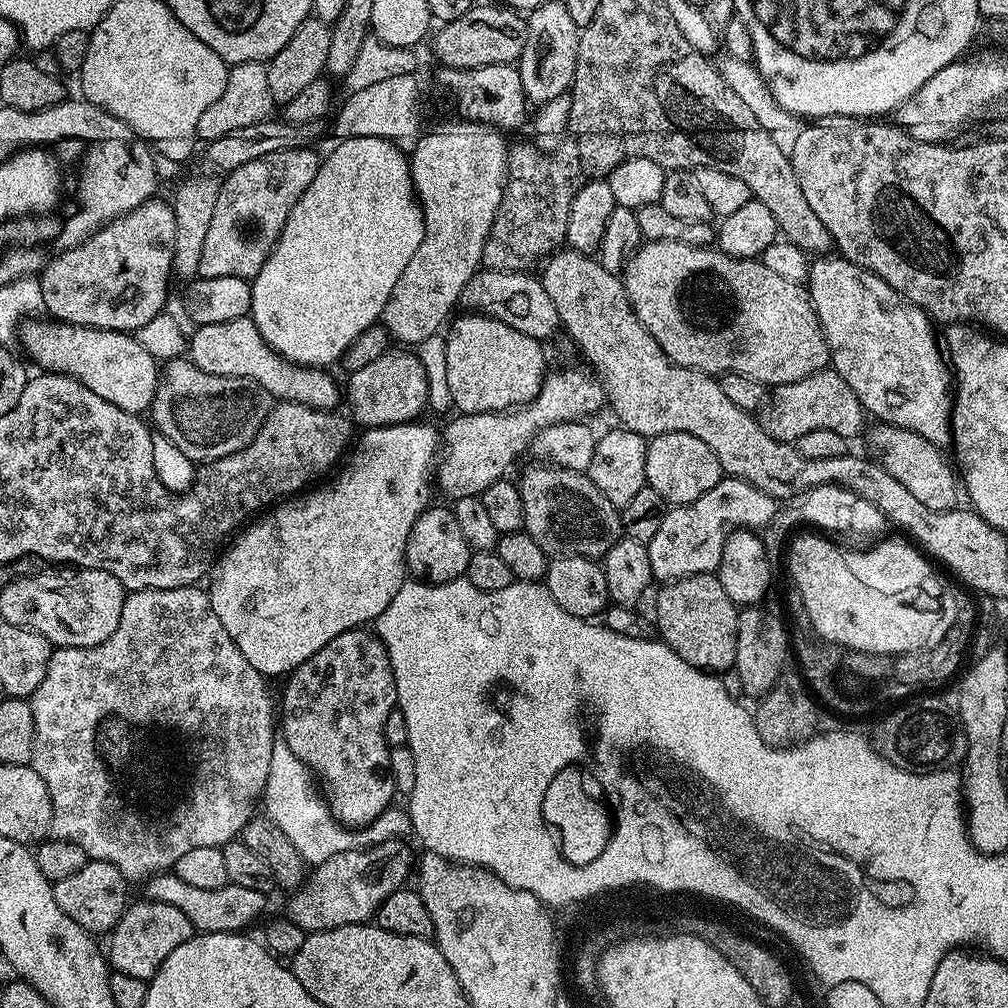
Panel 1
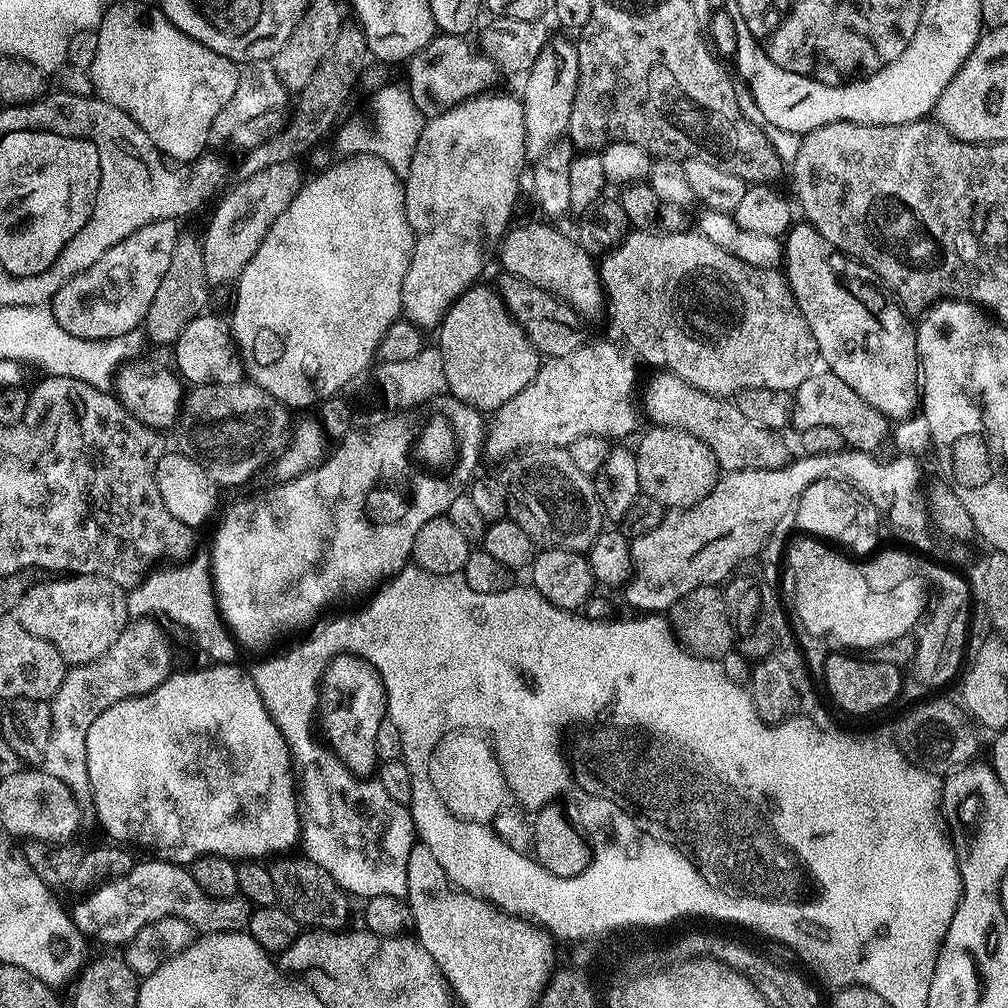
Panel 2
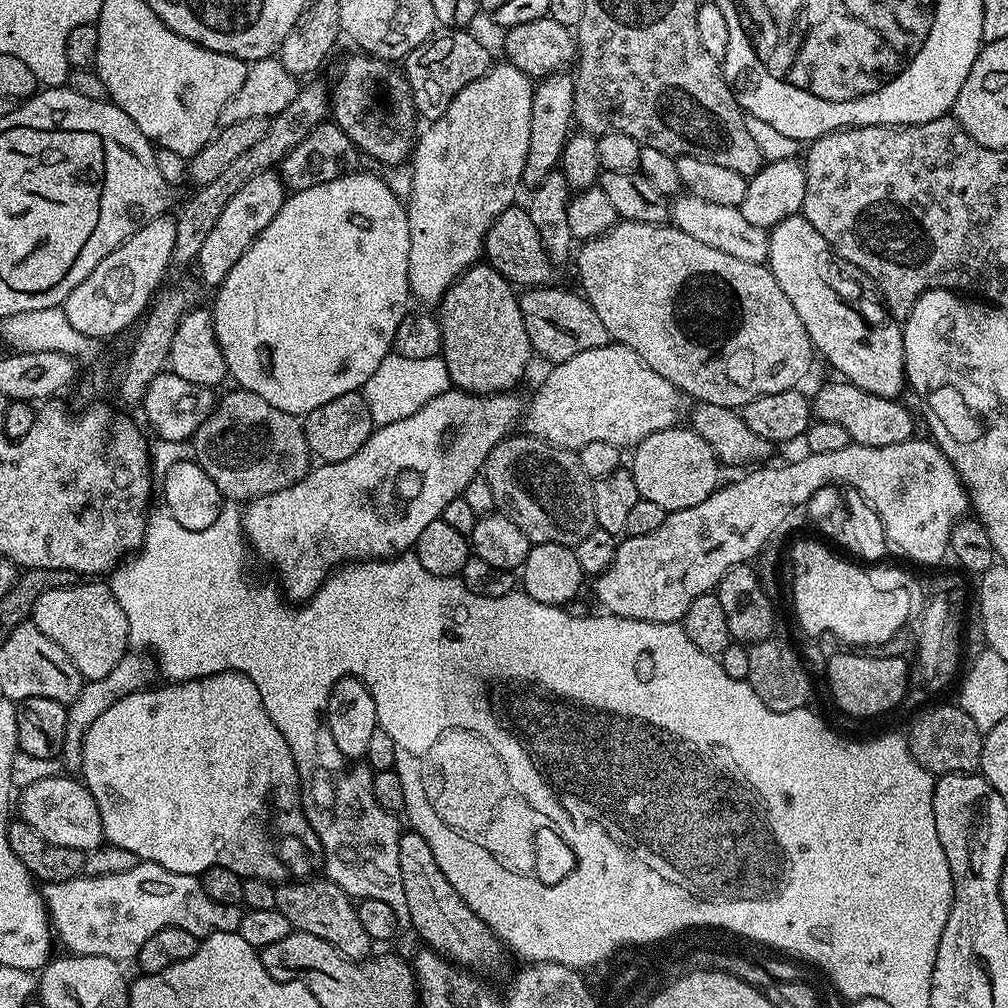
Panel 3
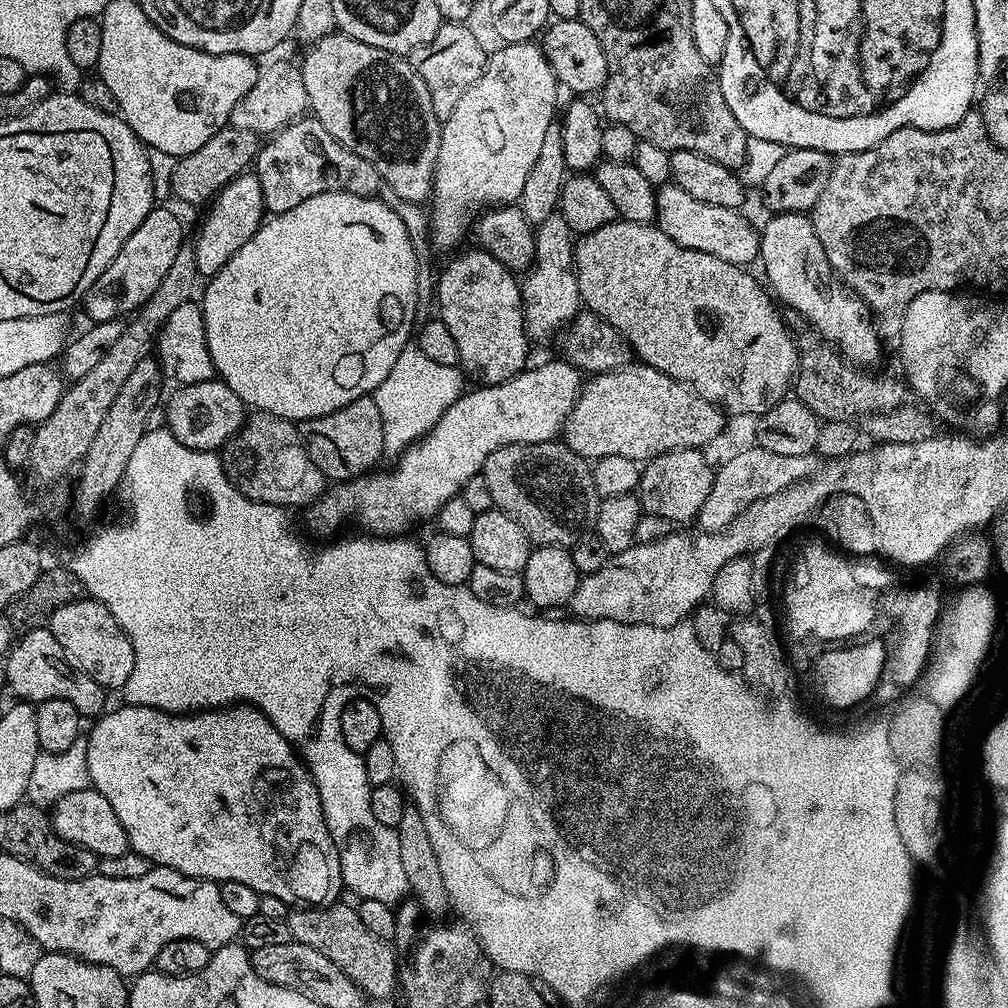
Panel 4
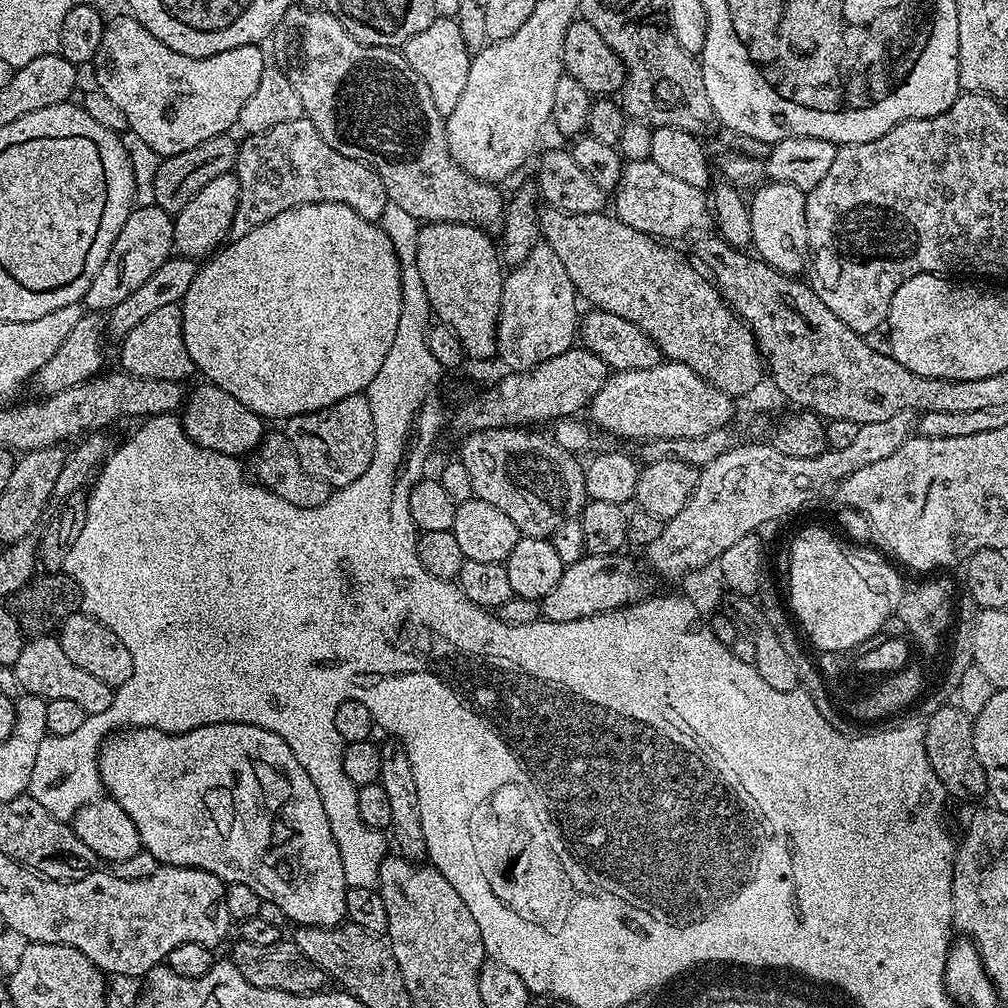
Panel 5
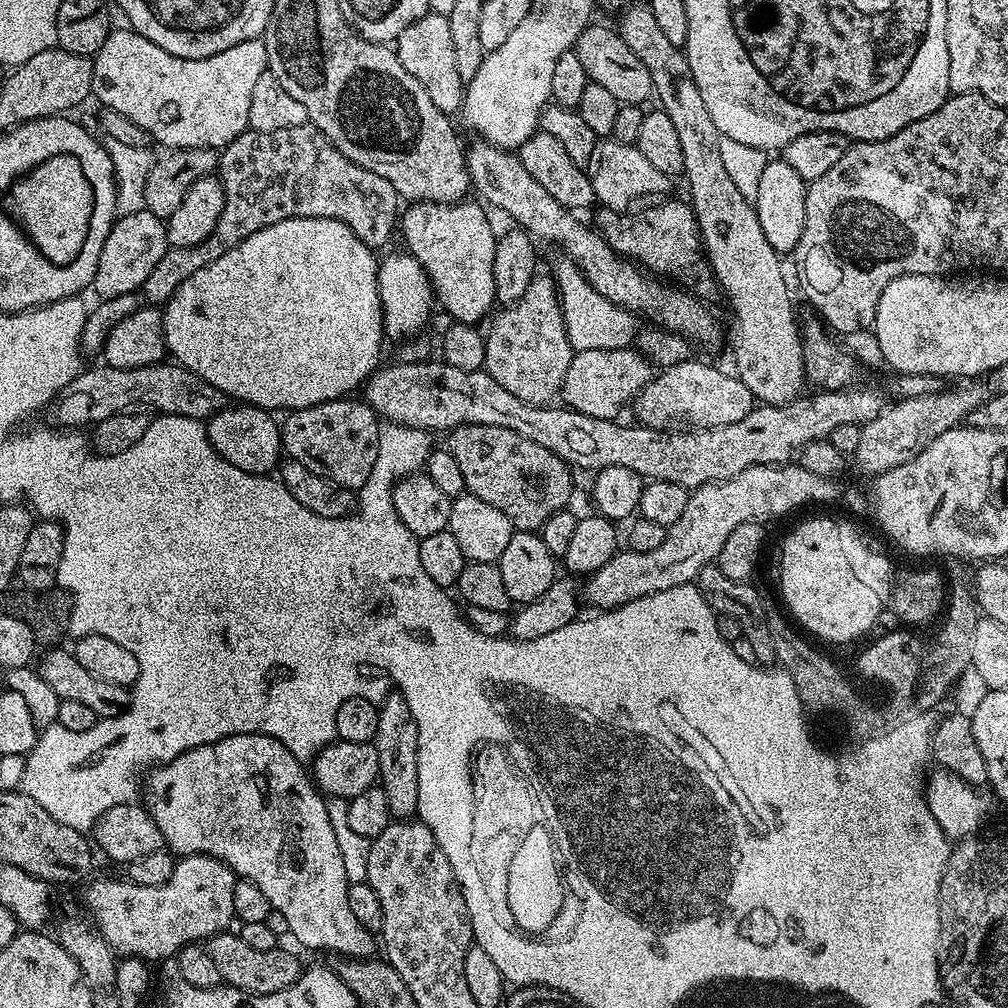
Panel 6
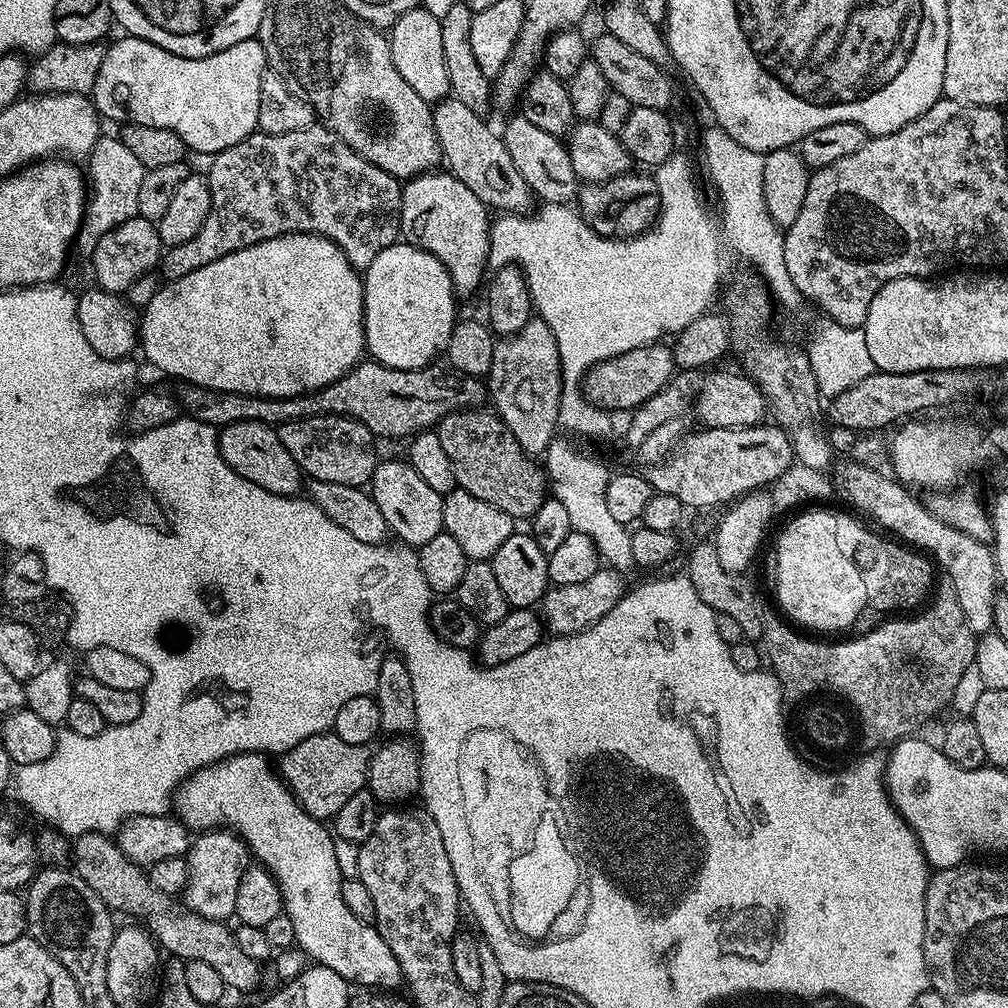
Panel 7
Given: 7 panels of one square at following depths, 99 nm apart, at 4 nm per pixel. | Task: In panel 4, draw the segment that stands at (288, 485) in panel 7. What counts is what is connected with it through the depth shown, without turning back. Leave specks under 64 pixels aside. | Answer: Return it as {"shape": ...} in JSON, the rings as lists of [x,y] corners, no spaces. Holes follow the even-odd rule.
{"shape":[[[213,378],[197,384],[186,384],[175,389],[177,392],[168,400],[167,427],[182,442],[182,446],[199,452],[219,450],[235,436],[236,431],[244,425],[246,406],[226,386],[223,380]]]}

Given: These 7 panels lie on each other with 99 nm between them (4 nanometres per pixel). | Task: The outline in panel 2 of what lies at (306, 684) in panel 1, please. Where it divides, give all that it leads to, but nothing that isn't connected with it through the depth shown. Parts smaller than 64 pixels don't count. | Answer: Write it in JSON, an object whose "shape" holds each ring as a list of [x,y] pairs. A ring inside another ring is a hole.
{"shape":[[[338,654],[327,661],[318,685],[318,728],[324,731],[325,745],[355,776],[368,778],[377,771],[378,726],[386,719],[387,710],[382,678],[364,657]]]}

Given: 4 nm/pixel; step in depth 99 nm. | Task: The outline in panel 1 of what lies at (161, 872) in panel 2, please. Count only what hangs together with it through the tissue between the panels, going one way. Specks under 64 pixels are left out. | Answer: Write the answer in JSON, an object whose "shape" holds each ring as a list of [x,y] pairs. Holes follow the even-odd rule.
{"shape":[[[174,874],[149,876],[143,885],[143,895],[154,902],[166,902],[166,906],[178,906],[186,918],[190,918],[193,929],[197,933],[206,932],[239,932],[243,933],[247,924],[252,924],[264,912],[269,897],[258,890],[249,890],[247,886],[234,883],[222,885],[218,890],[202,890],[198,886],[190,886],[182,882]]]}

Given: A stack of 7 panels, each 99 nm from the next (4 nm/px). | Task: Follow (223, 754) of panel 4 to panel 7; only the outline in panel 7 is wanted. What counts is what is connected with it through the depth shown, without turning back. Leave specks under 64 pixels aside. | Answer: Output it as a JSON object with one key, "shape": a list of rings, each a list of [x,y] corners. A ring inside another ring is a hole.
{"shape":[[[237,752],[235,756],[228,756],[224,760],[219,760],[213,764],[208,764],[202,770],[198,770],[193,776],[183,780],[180,787],[174,793],[174,812],[175,815],[191,830],[193,833],[199,834],[205,830],[231,830],[240,837],[248,846],[248,851],[253,857],[258,859],[259,867],[265,868],[271,872],[272,877],[276,880],[276,884],[280,888],[280,897],[284,899],[282,909],[283,915],[290,918],[290,922],[294,925],[294,938],[301,952],[309,961],[315,962],[317,965],[334,970],[334,974],[338,974],[342,979],[351,982],[353,985],[365,984],[366,987],[372,988],[396,988],[404,984],[404,975],[402,974],[402,966],[398,966],[398,958],[394,958],[390,946],[386,946],[386,942],[382,938],[382,934],[376,929],[375,923],[364,924],[362,918],[358,918],[355,914],[350,914],[350,910],[346,907],[346,902],[342,902],[342,882],[344,877],[338,870],[338,858],[334,858],[334,836],[331,831],[328,832],[323,823],[314,819],[310,814],[306,814],[306,810],[296,800],[296,795],[291,792],[287,784],[280,779],[277,769],[274,767],[267,755],[258,752]]]}

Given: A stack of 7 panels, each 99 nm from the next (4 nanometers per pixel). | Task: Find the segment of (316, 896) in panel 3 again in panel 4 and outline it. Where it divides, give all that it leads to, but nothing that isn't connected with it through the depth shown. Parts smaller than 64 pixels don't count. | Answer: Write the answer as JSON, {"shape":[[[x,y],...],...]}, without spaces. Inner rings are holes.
{"shape":[[[333,902],[323,906],[300,906],[289,911],[288,925],[293,941],[297,944],[314,946],[318,954],[326,954],[338,970],[342,970],[353,980],[365,997],[384,1000],[398,988],[398,957],[396,949],[389,941],[378,938],[358,918],[355,907],[350,903]]]}

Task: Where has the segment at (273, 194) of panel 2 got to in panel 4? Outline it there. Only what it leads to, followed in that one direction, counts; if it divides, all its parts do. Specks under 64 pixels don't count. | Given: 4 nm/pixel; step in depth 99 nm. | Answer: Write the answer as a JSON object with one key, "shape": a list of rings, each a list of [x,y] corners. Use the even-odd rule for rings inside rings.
{"shape":[[[241,174],[234,177],[226,187],[216,193],[214,199],[207,205],[208,213],[200,224],[200,233],[192,244],[194,250],[194,262],[197,273],[201,277],[210,278],[230,258],[238,252],[242,245],[252,237],[260,228],[266,216],[264,199],[262,198],[262,186],[255,174]]]}

